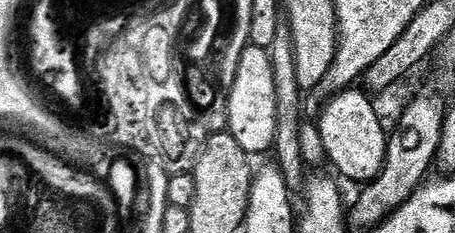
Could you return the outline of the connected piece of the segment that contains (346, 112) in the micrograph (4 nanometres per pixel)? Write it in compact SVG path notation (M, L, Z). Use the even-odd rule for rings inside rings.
M345 90L326 101L316 123L320 130L320 138L324 142L326 160L335 168L343 181L374 180L386 165L387 129L382 129L382 120L374 109L371 97L365 91Z

